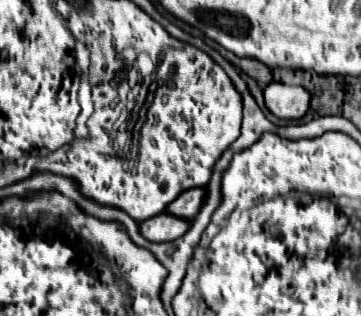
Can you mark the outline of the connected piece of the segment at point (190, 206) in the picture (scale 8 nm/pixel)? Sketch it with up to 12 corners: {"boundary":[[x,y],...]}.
{"boundary":[[204,189],[184,191],[166,211],[192,219],[204,199]]}

